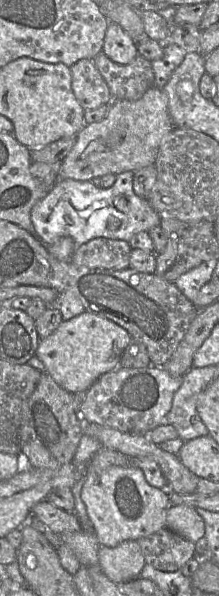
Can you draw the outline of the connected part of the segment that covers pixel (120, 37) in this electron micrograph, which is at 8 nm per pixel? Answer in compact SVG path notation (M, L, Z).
M109 23L102 53L120 65L131 63L137 56L136 42L116 23Z

